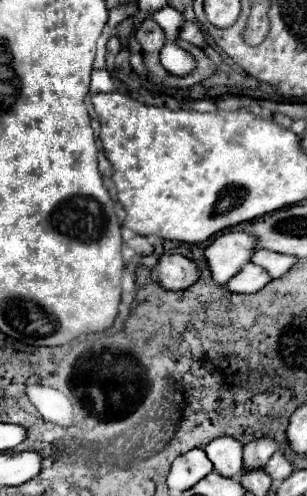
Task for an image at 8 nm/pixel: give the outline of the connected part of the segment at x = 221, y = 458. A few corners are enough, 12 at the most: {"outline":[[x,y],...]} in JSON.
{"outline":[[230,436],[212,440],[206,448],[214,472],[242,472],[242,442]]}

